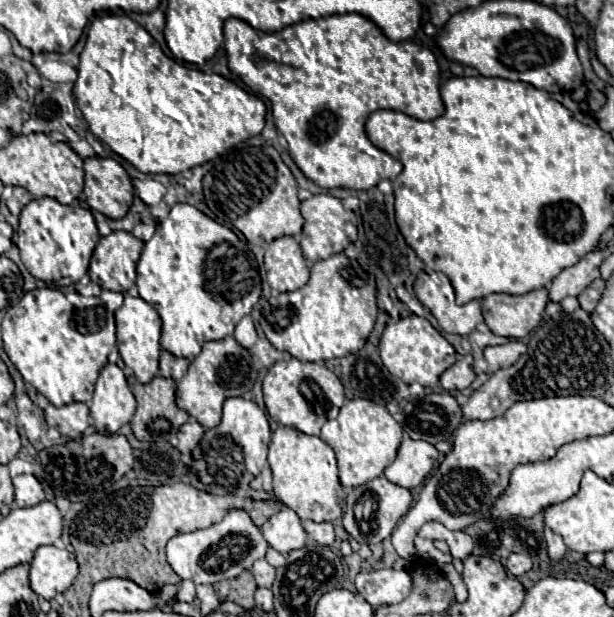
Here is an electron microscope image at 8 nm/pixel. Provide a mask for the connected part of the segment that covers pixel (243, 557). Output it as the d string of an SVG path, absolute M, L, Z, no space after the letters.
M232 509L220 523L208 529L176 535L166 545L166 557L170 567L182 579L190 579L196 585L234 579L244 571L250 571L254 561L264 559L266 551L268 541L264 539L260 527L252 521L252 517L242 509Z

